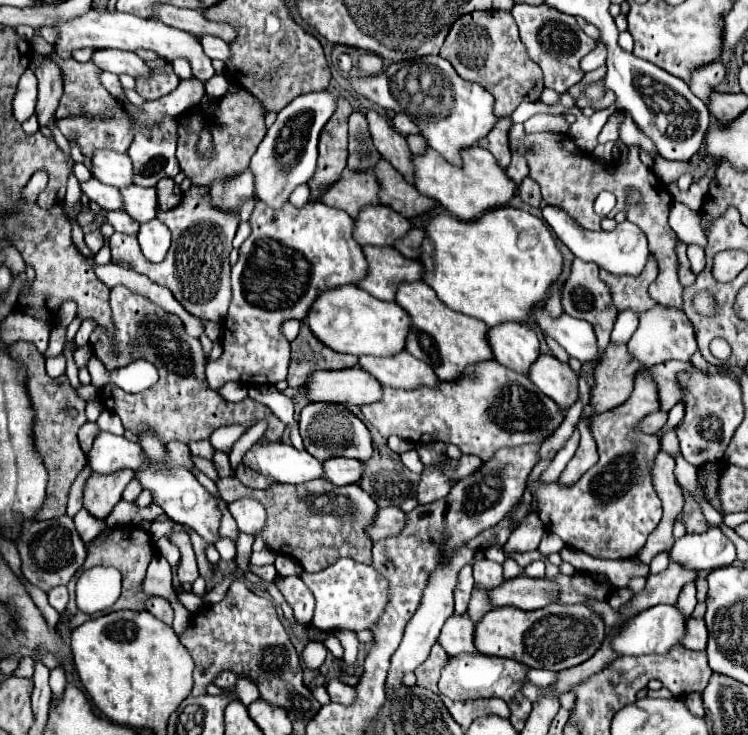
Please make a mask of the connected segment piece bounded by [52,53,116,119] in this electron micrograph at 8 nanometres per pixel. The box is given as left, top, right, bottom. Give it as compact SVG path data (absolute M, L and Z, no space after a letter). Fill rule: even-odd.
M56 53L52 59L64 77L64 95L60 99L58 117L90 115L90 119L102 119L102 115L114 111L116 99L102 87L98 79L100 69L92 61L78 63L74 59L58 59Z

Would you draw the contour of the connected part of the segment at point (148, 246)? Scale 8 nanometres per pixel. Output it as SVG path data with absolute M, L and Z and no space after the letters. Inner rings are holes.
M152 219L140 225L138 241L144 256L150 262L159 263L170 249L170 231L158 219Z

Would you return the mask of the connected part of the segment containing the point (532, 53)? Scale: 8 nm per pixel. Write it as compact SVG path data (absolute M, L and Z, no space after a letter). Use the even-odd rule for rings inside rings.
M516 3L512 9L512 17L516 19L520 39L526 45L528 57L540 65L544 73L544 85L548 89L564 93L584 77L584 73L580 71L580 59L596 47L596 41L584 35L584 31L578 27L572 15L566 15L548 5Z

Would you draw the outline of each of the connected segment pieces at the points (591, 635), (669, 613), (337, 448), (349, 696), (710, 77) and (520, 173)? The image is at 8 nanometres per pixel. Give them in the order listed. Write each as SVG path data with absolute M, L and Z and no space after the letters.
M550 603L536 611L522 611L516 607L496 607L476 625L474 645L482 655L508 657L532 669L562 671L588 661L606 637L604 621L598 613L582 603L560 605Z
M656 605L632 617L614 637L612 647L620 655L648 655L648 653L666 655L674 645L682 643L684 635L686 635L686 617L680 613L680 609L676 605Z
M308 403L300 413L300 435L304 439L304 449L320 461L332 457L352 457L366 461L374 453L372 433L368 431L368 427L338 403Z
M332 679L326 689L328 689L328 695L330 695L330 701L332 701L332 703L340 703L340 705L350 705L350 703L354 703L354 687L344 685L344 683L338 681L338 679Z
M722 61L704 65L702 69L696 69L696 71L692 73L690 89L708 105L710 93L712 93L712 91L716 89L716 85L724 79L724 75L726 75L726 67L724 67Z
M518 151L512 153L512 161L506 167L506 173L508 173L510 179L514 179L520 185L520 181L528 175L528 163L526 163L526 159L524 159L522 153L518 153Z

